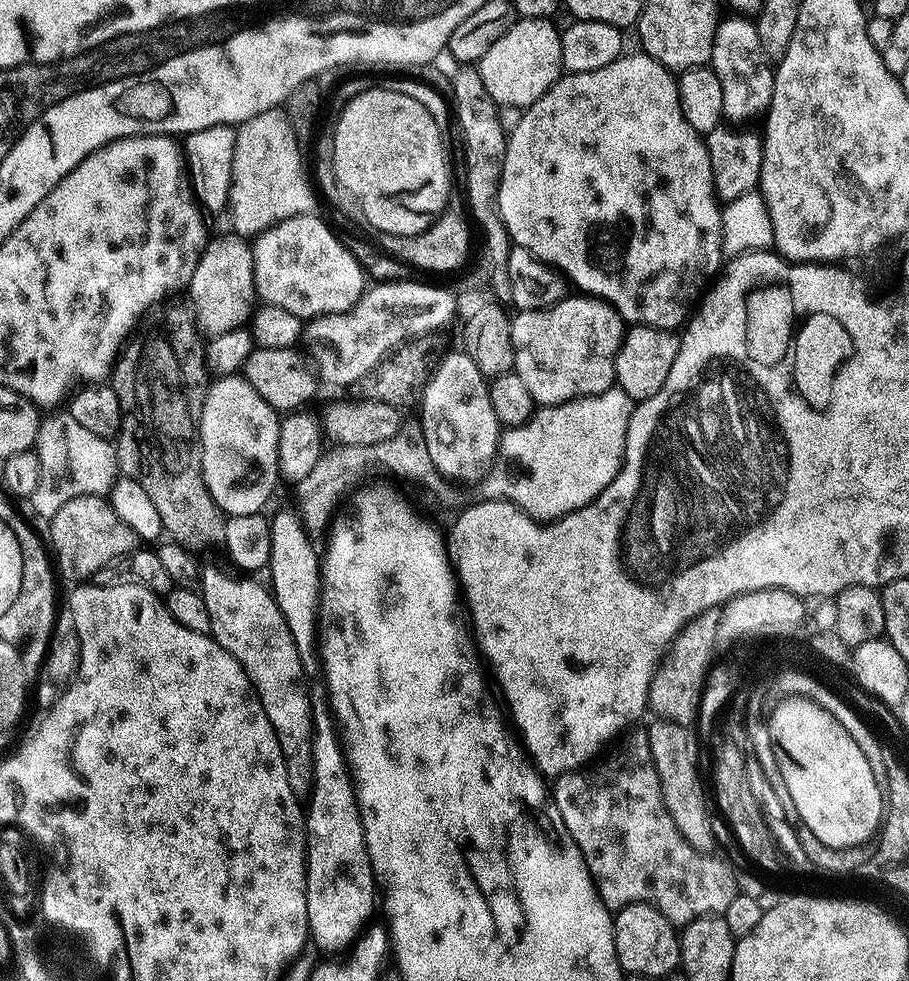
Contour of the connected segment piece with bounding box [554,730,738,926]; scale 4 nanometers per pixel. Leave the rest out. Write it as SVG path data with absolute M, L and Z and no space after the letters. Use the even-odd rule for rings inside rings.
M644 730L631 732L629 731L599 763L592 766L597 768L577 770L555 781L556 809L558 814L562 814L564 828L570 838L574 838L596 882L600 901L609 910L619 910L637 902L651 904L669 922L677 926L686 925L700 916L722 914L726 906L730 906L730 902L734 902L738 895L736 876L726 861L695 848L678 830L662 798L662 786L648 745L648 733Z

